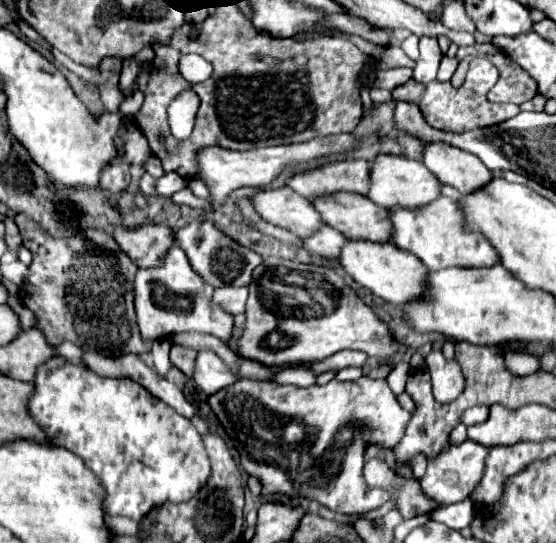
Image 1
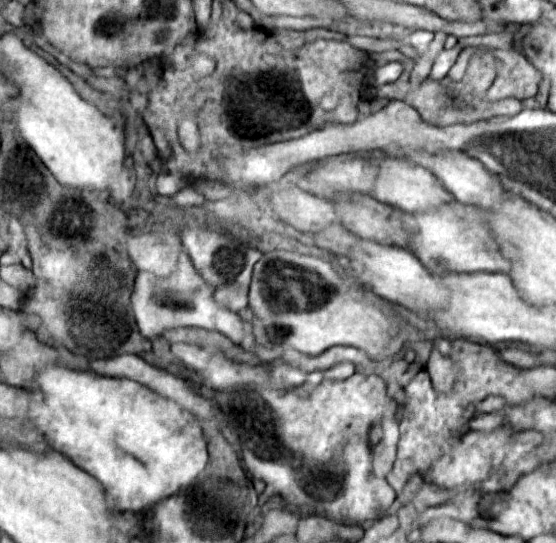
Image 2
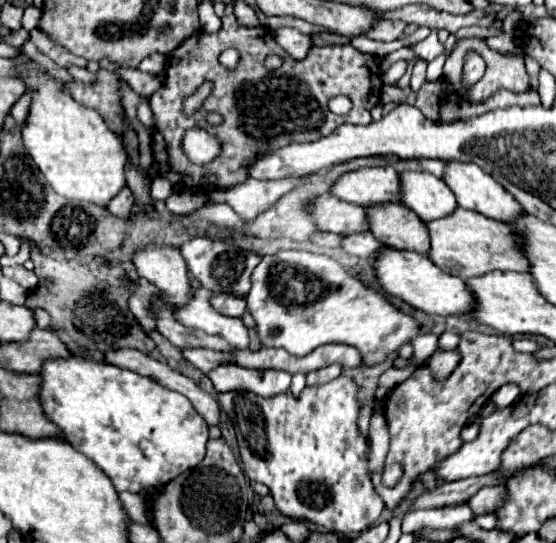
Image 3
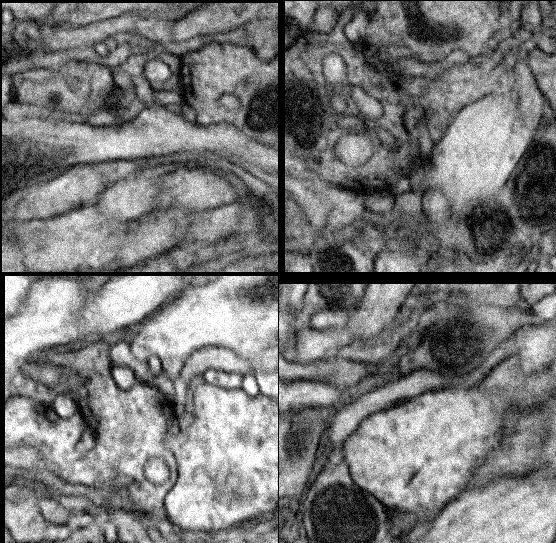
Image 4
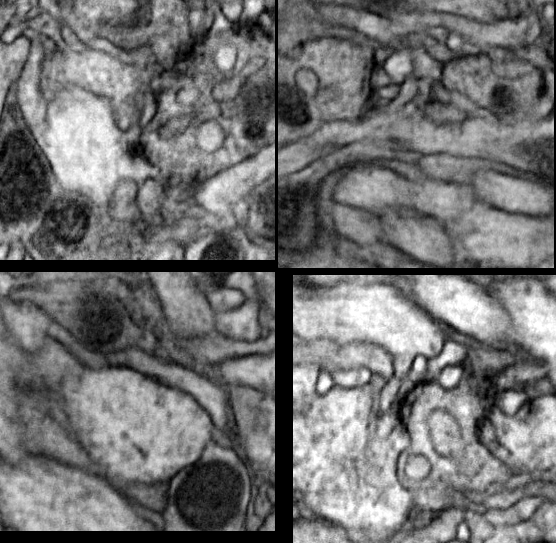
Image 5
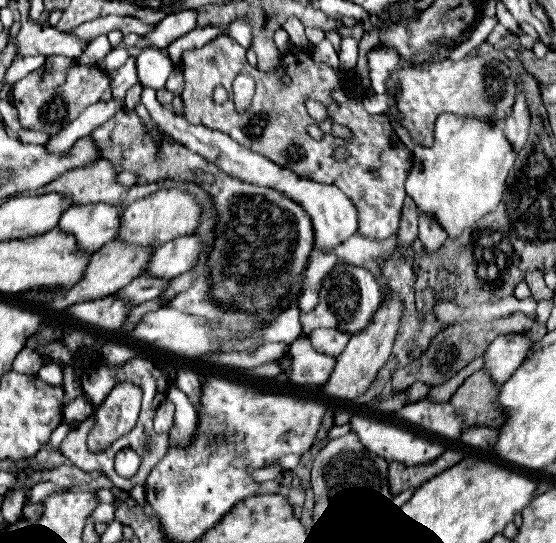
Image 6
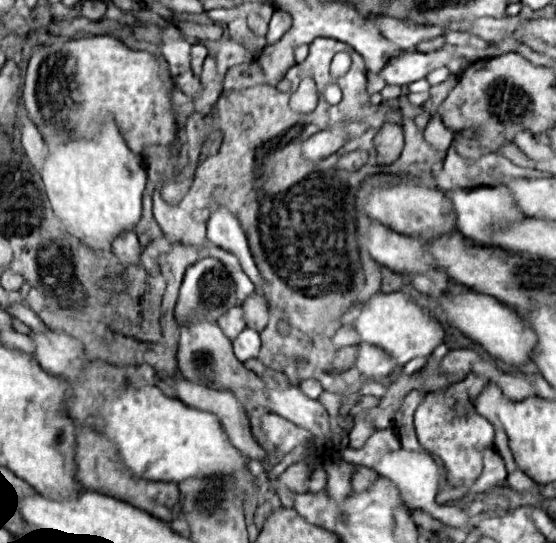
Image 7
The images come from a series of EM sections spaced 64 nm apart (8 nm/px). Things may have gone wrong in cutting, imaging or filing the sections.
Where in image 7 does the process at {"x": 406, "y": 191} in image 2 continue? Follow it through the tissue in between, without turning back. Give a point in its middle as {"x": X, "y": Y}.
{"x": 479, "y": 211}

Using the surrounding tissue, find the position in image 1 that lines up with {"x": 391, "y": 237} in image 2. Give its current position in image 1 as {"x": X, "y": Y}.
{"x": 394, "y": 239}

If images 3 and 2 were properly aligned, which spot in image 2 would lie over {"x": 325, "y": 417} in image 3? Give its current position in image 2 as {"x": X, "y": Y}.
{"x": 339, "y": 413}

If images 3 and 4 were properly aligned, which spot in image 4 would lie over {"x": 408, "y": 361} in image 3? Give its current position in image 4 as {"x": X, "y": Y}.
{"x": 149, "y": 369}

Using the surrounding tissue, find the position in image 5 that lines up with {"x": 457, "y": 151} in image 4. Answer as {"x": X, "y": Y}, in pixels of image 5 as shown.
{"x": 101, "y": 138}

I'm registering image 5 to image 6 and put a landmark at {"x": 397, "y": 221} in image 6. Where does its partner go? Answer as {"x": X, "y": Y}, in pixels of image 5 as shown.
{"x": 161, "y": 203}

